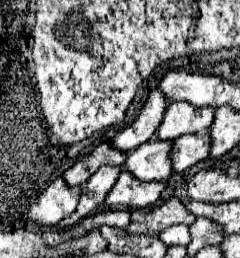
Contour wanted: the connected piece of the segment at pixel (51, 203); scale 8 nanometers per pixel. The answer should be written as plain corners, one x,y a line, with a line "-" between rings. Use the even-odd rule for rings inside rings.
56,178
40,196
34,204
28,206
28,210
24,212
22,220
24,222
36,222
40,226
54,226
58,224
62,218
70,216
76,206
78,206
78,198
80,198
82,188
70,188
66,186
66,182
62,178

